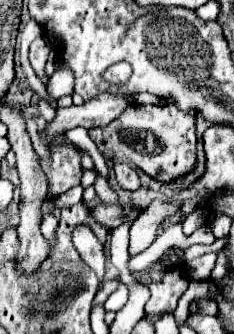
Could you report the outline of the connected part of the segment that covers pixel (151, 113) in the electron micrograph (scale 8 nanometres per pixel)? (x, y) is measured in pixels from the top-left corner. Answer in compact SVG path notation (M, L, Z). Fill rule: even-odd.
M130 105L106 127L90 129L90 135L106 159L126 157L160 183L172 183L196 165L196 111L182 111L176 105Z

